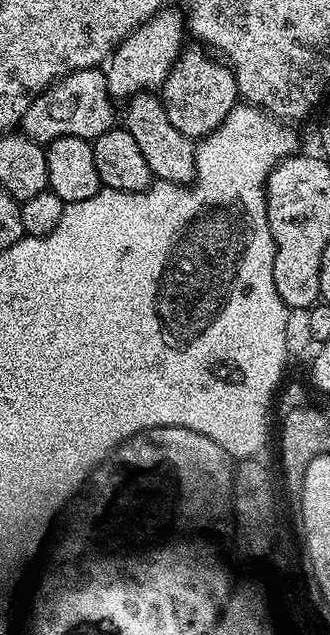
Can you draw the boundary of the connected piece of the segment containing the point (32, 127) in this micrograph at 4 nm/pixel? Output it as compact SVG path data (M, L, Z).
M79 68L56 80L46 92L39 93L23 115L22 135L44 146L62 136L94 141L116 127L113 97L107 88L107 77L99 68Z

